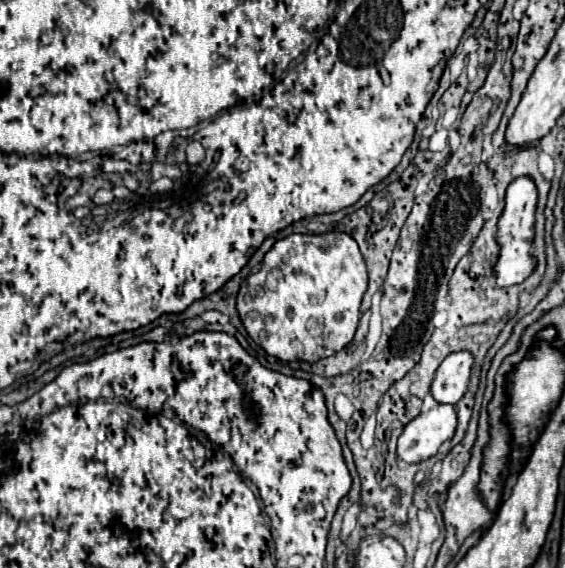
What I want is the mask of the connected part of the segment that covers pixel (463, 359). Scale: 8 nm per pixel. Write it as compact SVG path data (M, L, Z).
M465 352L449 354L435 372L431 384L431 396L439 404L457 404L467 390L471 364L473 364L471 354Z

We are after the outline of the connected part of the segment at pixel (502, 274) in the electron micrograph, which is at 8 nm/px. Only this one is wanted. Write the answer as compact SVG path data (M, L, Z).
M521 176L509 184L509 188L505 192L505 208L497 222L497 242L501 246L501 252L493 266L493 274L495 274L495 282L499 288L523 282L535 266L535 262L531 258L535 204L537 204L537 188L529 178Z

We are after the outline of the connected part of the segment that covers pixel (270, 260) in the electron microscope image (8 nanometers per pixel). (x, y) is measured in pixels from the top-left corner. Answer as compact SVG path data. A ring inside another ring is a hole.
M289 234L271 246L261 270L241 284L237 312L247 334L267 354L287 362L317 362L353 340L365 290L365 260L349 234Z

